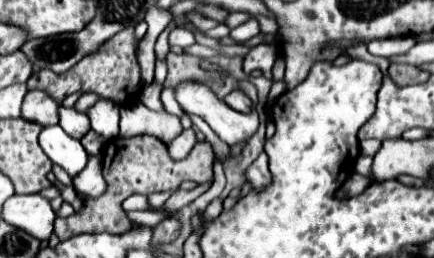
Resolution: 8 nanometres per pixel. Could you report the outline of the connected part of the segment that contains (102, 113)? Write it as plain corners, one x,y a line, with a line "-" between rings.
98,101
94,107
88,109
88,117
90,117
90,125
92,129
106,137
106,139
114,139
118,137
118,105
112,101

